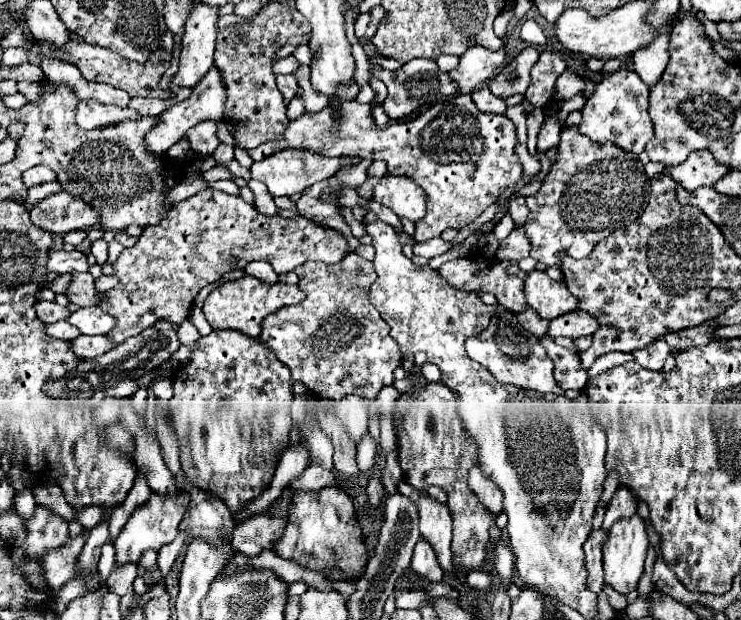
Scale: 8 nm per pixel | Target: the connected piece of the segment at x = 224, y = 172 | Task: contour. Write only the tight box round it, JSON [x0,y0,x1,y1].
[199,166,233,182]

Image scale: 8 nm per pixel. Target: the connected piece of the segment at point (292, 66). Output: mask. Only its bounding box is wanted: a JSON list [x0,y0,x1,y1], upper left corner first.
[272,57,298,73]

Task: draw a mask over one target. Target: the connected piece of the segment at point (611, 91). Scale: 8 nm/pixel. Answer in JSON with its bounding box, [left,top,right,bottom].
[580,67,654,153]

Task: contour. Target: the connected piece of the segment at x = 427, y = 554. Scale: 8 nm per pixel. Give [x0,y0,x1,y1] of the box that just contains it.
[410,537,442,581]

